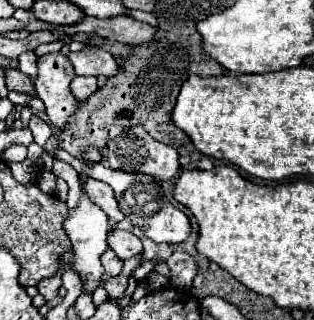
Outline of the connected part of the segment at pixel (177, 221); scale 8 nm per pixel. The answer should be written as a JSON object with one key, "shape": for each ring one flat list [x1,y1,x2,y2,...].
{"shape":[[58,147,53,155,66,163,72,165,74,169,80,173,84,171,90,177,96,177,104,183,108,183,114,193,116,193,116,201,120,205,120,211,124,211,126,219,130,219,136,227,142,229,142,233,146,237,150,237,154,243,168,243,168,245,176,245,182,243,190,237,190,219,178,209,174,207,162,193,162,187,158,181,154,181,148,175,140,175,140,173,122,173,122,171,112,171,110,167,106,167,104,163,84,163,81,159,72,156,70,153]]}

